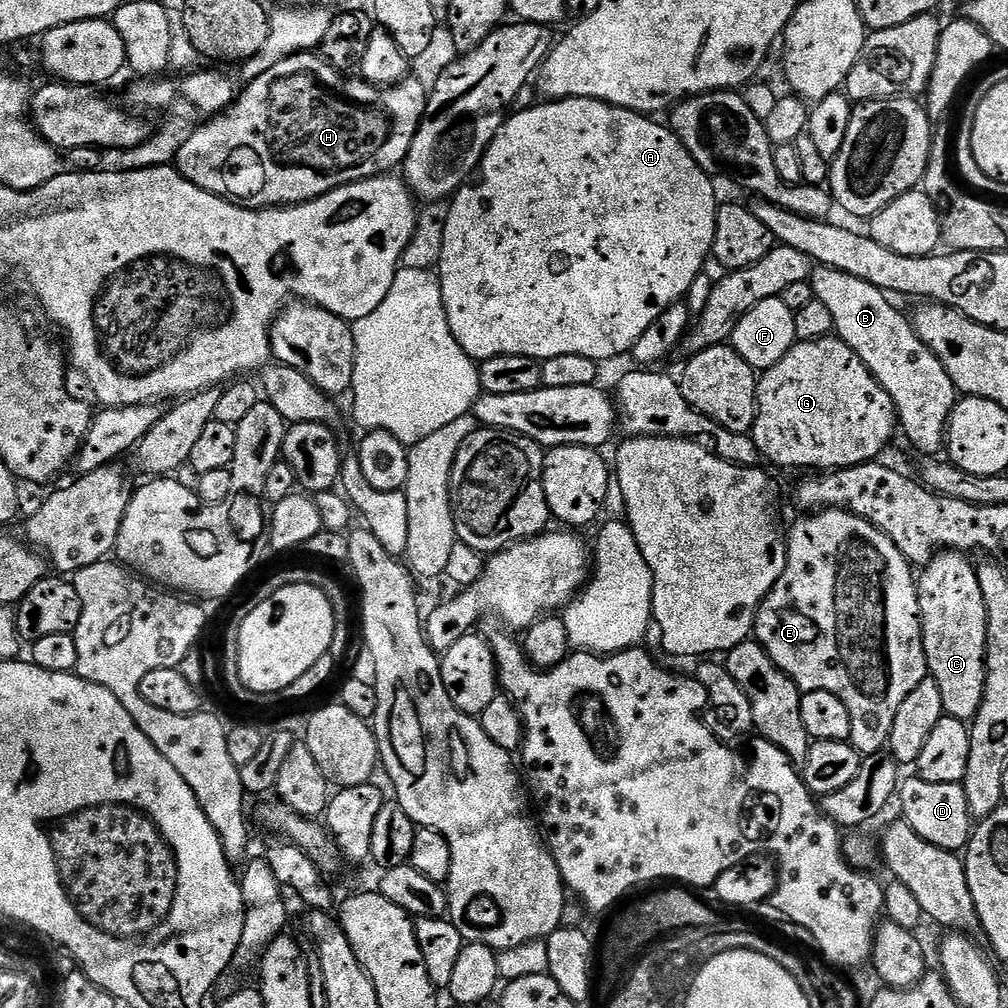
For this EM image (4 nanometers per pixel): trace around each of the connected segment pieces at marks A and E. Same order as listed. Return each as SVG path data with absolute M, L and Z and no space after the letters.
M566 98L540 103L544 104L524 108L521 112L513 111L505 119L504 125L484 151L478 169L480 185L477 188L461 187L447 205L448 217L444 220L444 241L440 244L440 268L438 267L446 318L458 346L462 346L468 357L477 362L502 354L522 354L541 362L558 358L558 354L582 354L582 358L597 362L612 360L623 352L624 355L631 353L638 338L646 334L646 330L656 319L667 308L685 299L678 292L666 292L666 298L658 292L656 302L654 292L642 290L650 274L670 274L654 270L662 270L662 266L674 266L666 264L674 260L658 252L702 252L711 257L718 207L716 188L712 185L713 177L698 166L686 146L682 146L682 142L672 133L671 127L664 125L663 128L662 125L655 124L651 115L632 112L628 108L619 108L594 98Z
M826 508L804 514L801 520L796 520L786 532L788 542L788 557L786 558L785 570L778 578L776 585L769 590L757 610L754 636L758 643L764 647L766 654L780 667L796 685L801 693L813 692L814 690L826 690L842 702L846 702L846 710L850 710L850 722L852 723L853 748L860 753L861 757L872 756L876 752L884 752L888 748L890 730L894 726L894 718L898 718L898 706L906 702L908 693L914 690L922 681L929 679L928 659L924 649L924 636L920 632L920 599L916 593L917 577L914 575L913 565L894 546L892 539L881 528L876 528L862 517L852 512L845 512L843 508Z

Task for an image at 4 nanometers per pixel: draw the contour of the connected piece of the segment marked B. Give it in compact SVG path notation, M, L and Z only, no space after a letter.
M816 264L810 272L810 283L812 285L812 294L815 300L822 302L826 310L830 310L832 327L835 335L858 358L862 358L864 365L870 370L873 378L890 394L892 405L896 407L896 418L899 431L904 432L904 436L917 448L924 452L925 457L932 458L937 455L936 452L945 447L946 433L948 430L948 416L954 410L958 393L946 366L935 354L925 346L922 338L918 338L915 328L912 327L911 319L907 315L903 316L894 305L891 304L889 293L884 292L878 286L870 286L870 282L862 282L862 278L854 278L842 270L834 270L825 264Z

